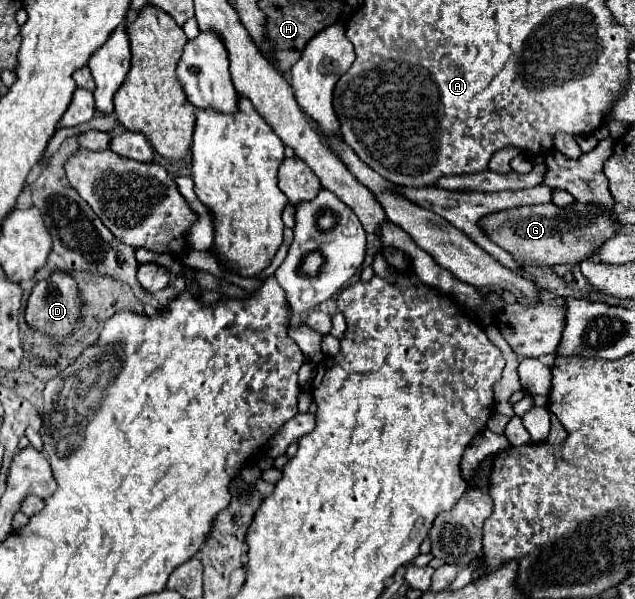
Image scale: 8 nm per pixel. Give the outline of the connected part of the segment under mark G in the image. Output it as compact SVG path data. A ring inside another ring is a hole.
M555 203L515 207L509 211L499 211L485 215L479 221L479 227L489 235L493 243L503 247L513 255L519 265L579 265L585 259L593 257L593 249L601 241L609 241L619 231L619 223L611 209L601 209L601 205L591 203L571 203L567 207L557 207Z

